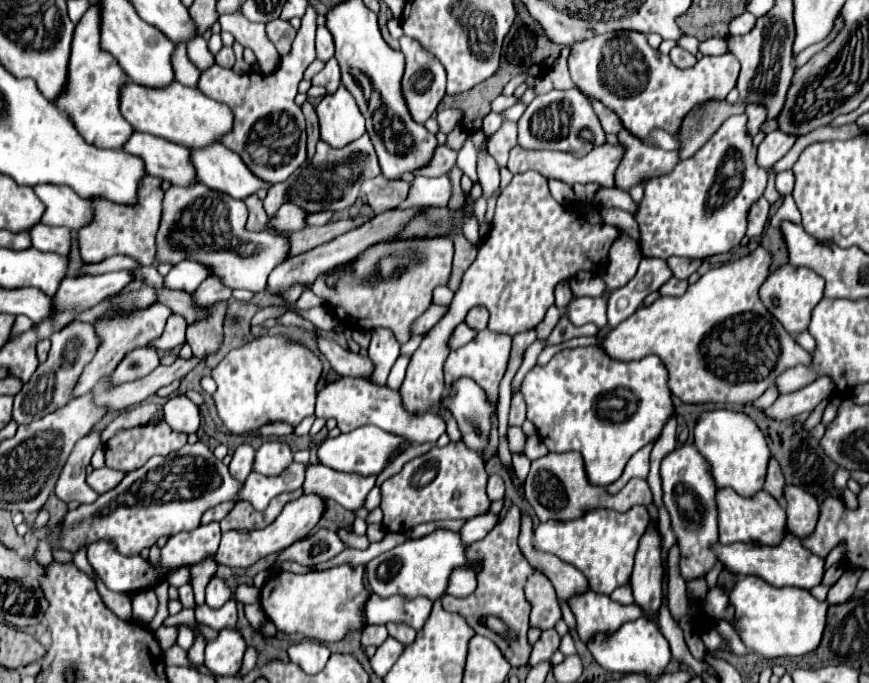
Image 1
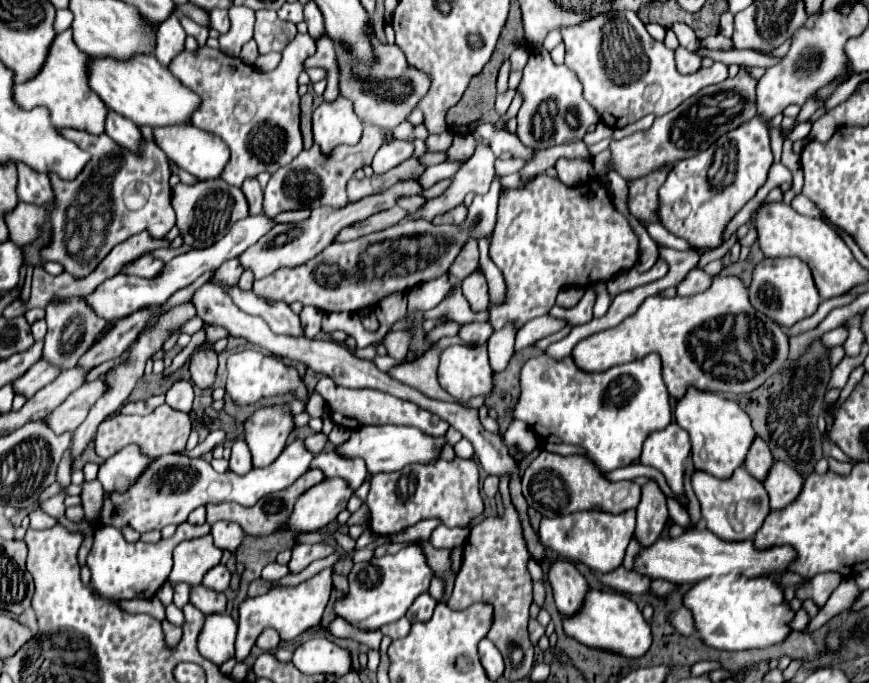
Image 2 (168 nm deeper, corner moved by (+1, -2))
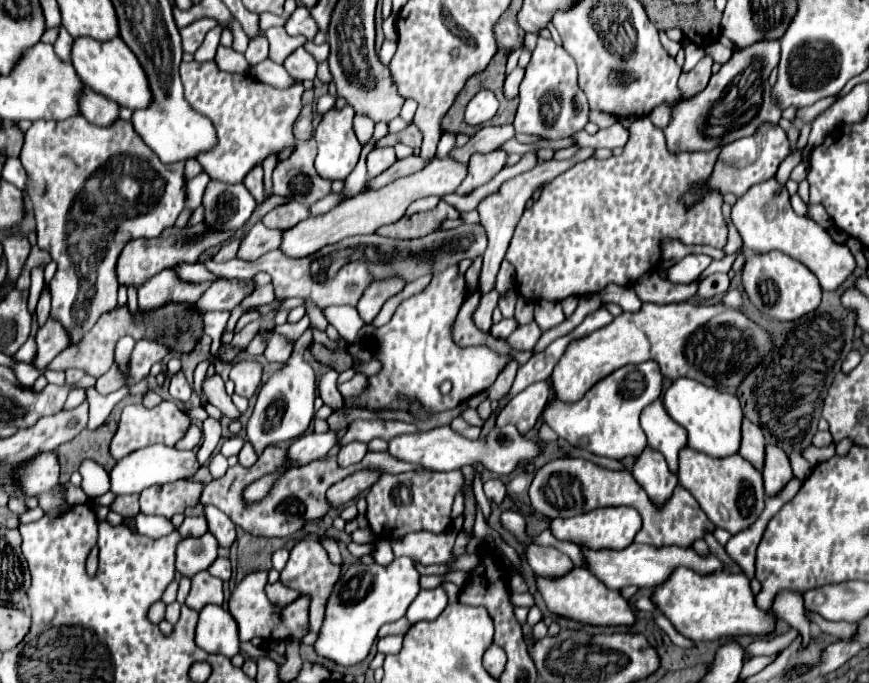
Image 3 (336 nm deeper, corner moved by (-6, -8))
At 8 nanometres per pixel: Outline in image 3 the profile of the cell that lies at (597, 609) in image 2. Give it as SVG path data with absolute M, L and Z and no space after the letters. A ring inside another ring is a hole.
M574 568L570 574L556 580L538 576L538 590L542 592L548 610L562 618L570 618L590 626L634 626L636 622L630 602L618 590L606 588L594 574L584 568Z

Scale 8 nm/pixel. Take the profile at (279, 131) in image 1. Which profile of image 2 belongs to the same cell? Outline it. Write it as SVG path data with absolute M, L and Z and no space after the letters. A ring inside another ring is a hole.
M297 34L285 46L279 66L270 72L261 72L255 66L243 64L239 58L227 56L209 46L193 52L185 50L169 62L167 68L171 74L203 100L195 110L195 116L191 116L191 124L219 134L231 150L221 180L241 186L245 178L255 178L259 172L267 170L273 174L303 150L298 77L303 71L305 58L313 52L315 40Z

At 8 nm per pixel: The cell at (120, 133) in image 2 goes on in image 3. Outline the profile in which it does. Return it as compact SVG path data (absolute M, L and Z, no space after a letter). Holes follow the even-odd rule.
M84 88L84 98L82 98L82 116L90 120L96 126L112 126L118 122L118 106L114 102L106 102L100 94L94 94L92 90Z

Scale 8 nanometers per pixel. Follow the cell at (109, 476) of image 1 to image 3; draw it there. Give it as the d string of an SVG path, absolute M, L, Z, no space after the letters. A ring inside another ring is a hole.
M154 444L142 450L136 450L128 456L124 456L122 460L116 462L116 466L110 472L110 480L112 480L112 492L116 496L122 494L140 494L142 490L150 488L150 486L160 486L166 482L176 482L182 478L190 478L196 474L198 470L198 458L194 450L176 450L176 448L168 448L162 444Z

